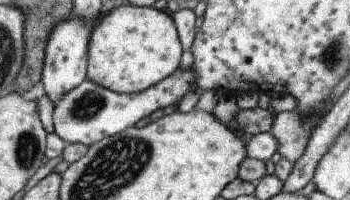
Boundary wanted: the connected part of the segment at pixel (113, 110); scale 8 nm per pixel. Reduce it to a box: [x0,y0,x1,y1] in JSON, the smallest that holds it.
[51,67,194,147]

